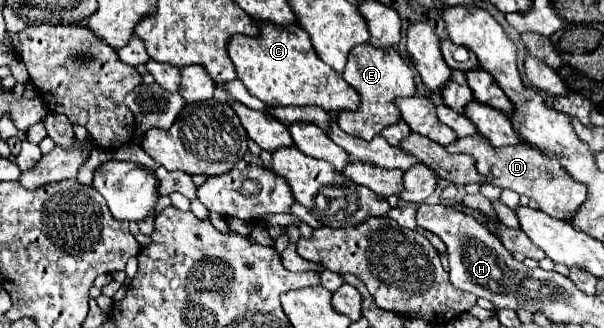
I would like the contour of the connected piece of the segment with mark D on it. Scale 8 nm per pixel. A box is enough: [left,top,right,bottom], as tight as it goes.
[446,134,586,220]

